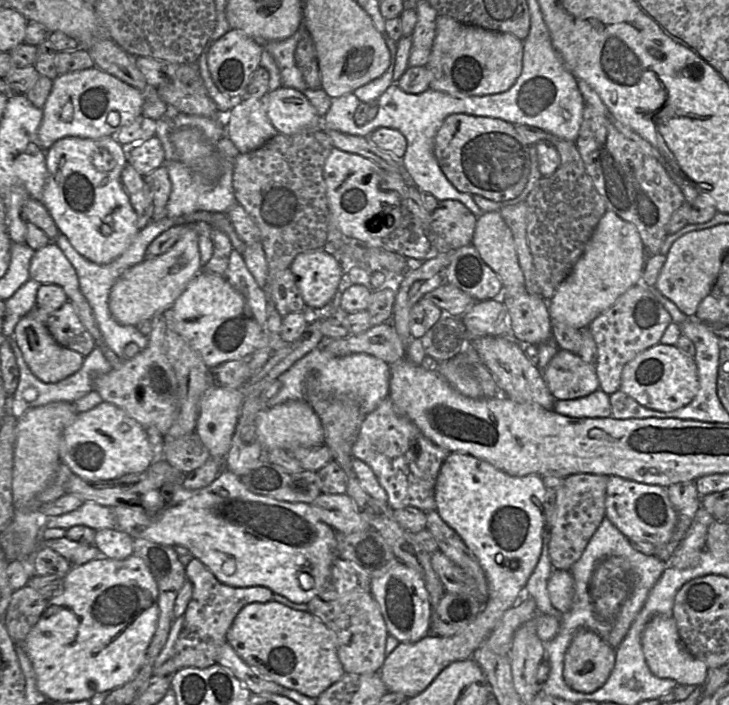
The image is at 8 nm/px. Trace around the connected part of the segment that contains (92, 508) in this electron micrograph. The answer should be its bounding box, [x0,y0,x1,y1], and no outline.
[45,501,118,531]

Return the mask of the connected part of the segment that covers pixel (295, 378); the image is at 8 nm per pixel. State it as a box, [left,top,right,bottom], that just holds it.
[264,343,390,415]

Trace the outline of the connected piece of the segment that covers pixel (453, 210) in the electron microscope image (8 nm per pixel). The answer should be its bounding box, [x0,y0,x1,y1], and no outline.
[427,200,477,252]

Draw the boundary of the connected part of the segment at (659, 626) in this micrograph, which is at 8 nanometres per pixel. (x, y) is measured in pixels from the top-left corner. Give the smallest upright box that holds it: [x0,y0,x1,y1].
[641,615,708,686]

